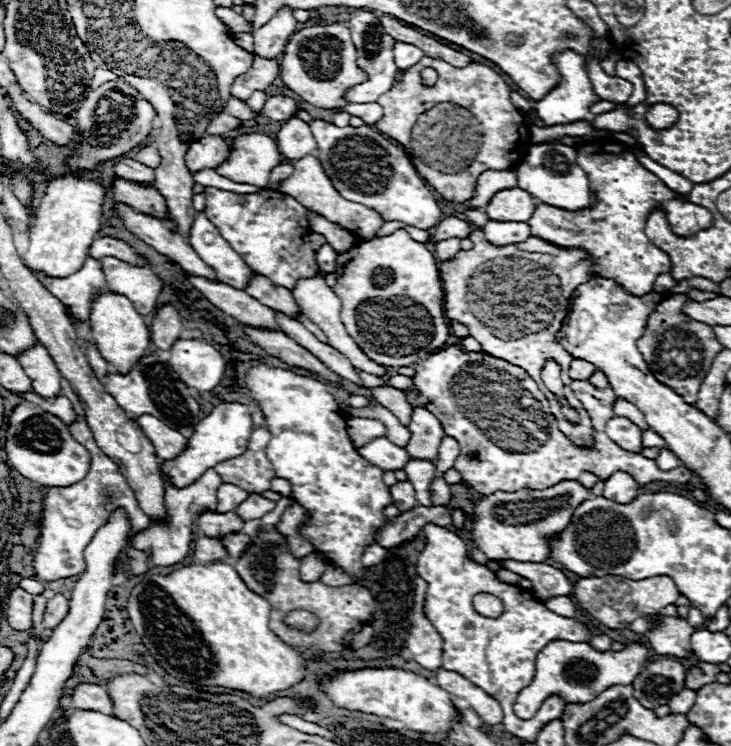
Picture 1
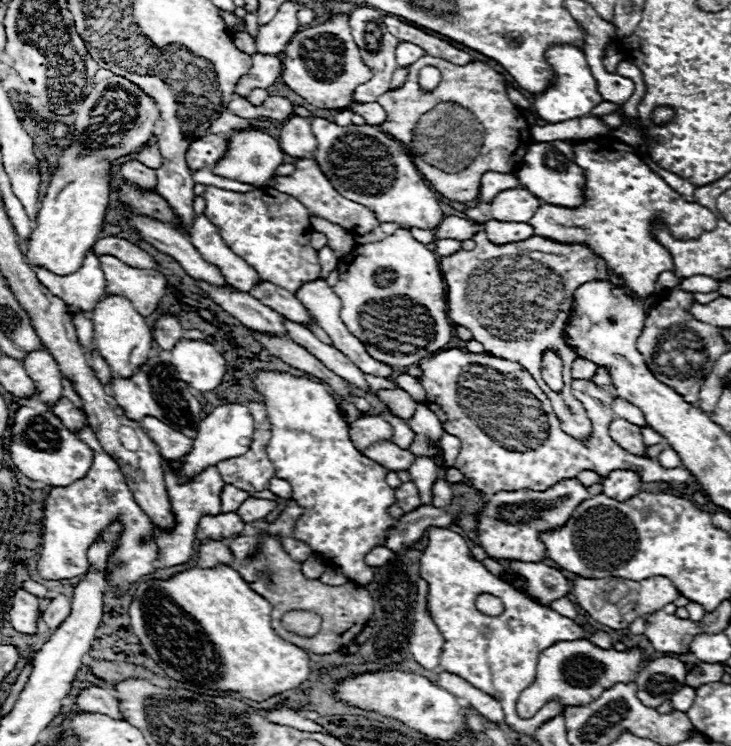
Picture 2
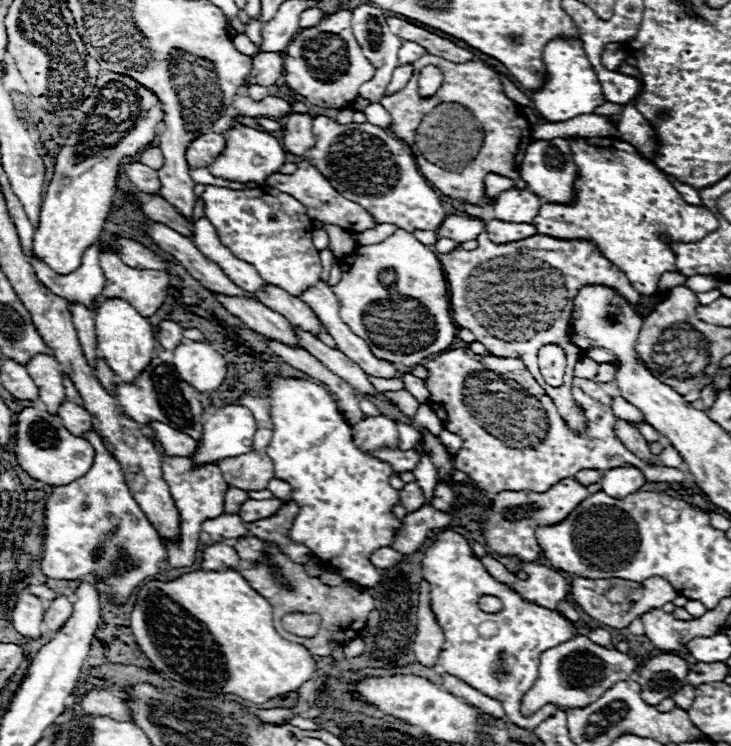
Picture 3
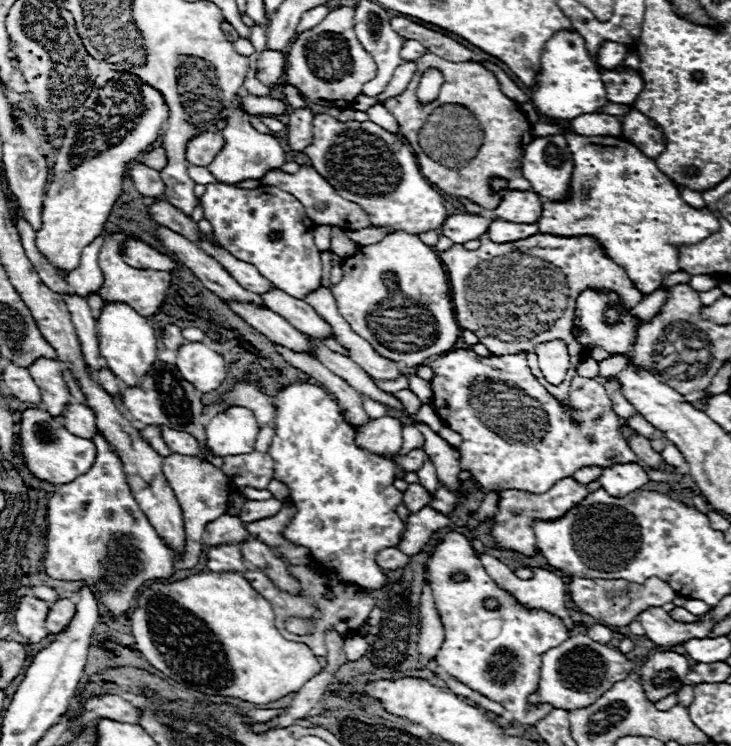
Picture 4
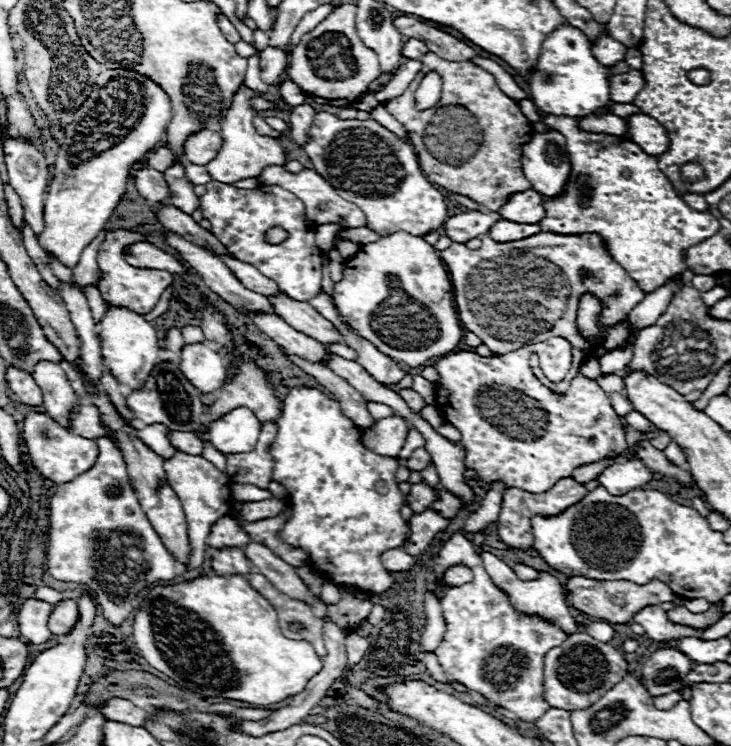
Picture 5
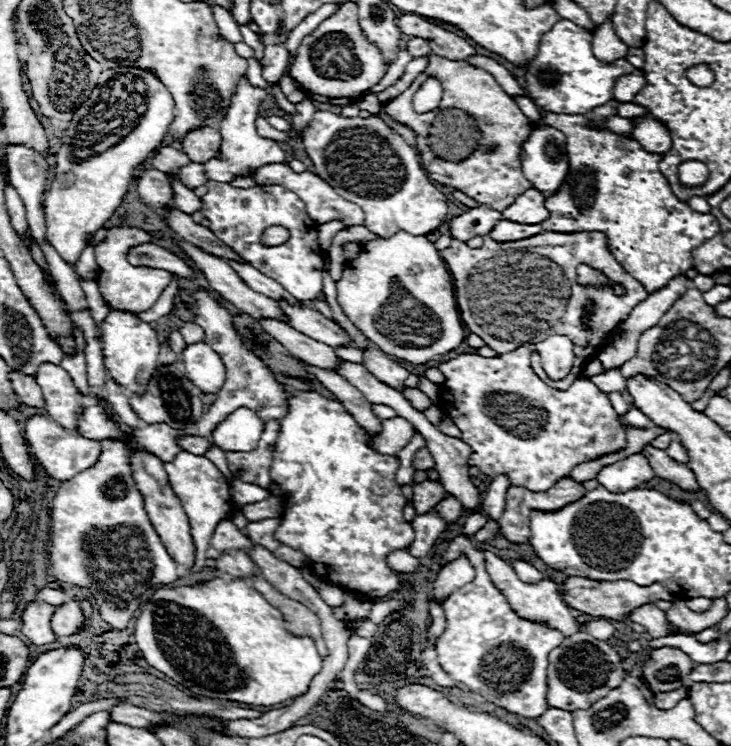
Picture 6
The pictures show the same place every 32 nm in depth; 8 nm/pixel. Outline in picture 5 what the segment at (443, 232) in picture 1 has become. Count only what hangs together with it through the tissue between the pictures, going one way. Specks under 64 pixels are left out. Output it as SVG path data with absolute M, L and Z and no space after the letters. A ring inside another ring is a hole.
M468 210L464 214L452 216L446 220L446 234L454 242L468 242L472 238L478 238L490 230L494 222L498 222L498 212L480 212L480 210Z

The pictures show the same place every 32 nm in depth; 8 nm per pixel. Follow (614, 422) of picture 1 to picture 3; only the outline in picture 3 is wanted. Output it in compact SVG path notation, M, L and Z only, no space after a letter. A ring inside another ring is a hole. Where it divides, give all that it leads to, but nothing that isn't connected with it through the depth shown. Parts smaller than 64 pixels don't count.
M618 420L616 424L618 424L618 426L616 426L616 434L618 434L618 438L624 442L624 446L630 448L630 452L634 452L634 454L636 454L638 458L642 458L642 460L650 460L650 462L656 462L656 460L658 460L658 456L654 456L654 454L650 452L648 442L644 440L644 436L642 436L636 428L632 428L626 420Z

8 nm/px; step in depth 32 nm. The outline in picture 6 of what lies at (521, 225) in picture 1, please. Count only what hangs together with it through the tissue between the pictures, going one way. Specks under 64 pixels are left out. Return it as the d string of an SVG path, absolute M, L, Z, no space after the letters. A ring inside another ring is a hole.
M500 220L490 236L496 240L496 242L514 242L514 240L524 240L524 238L530 238L530 236L536 236L536 234L542 234L542 226L540 224L518 224L518 222L512 222L512 220Z

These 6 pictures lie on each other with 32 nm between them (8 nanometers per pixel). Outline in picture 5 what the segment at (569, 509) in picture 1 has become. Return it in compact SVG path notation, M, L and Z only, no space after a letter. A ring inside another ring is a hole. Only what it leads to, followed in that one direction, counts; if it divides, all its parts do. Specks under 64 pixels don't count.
M572 478L566 480L558 480L558 484L554 484L548 492L542 494L532 494L520 488L508 488L504 492L504 502L502 502L502 512L500 518L496 522L496 532L498 536L516 548L532 548L532 528L530 528L530 518L532 514L544 514L544 516L552 516L552 514L560 514L564 508L576 504L578 500L582 500L586 496L586 488L582 484L578 484Z

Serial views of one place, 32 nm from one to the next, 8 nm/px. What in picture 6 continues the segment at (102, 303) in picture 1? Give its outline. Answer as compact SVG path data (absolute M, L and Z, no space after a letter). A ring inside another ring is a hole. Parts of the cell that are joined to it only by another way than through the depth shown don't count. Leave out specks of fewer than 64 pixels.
M112 310L106 316L106 320L100 324L100 334L102 334L104 364L108 368L110 378L116 384L122 384L122 386L130 388L132 394L144 394L154 370L158 368L160 342L158 342L156 330L152 330L150 324L138 320L130 312Z

